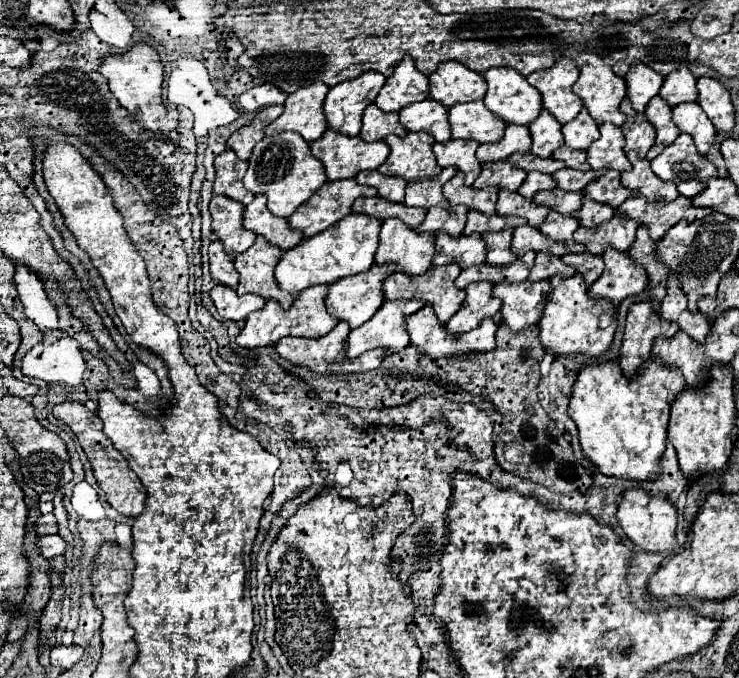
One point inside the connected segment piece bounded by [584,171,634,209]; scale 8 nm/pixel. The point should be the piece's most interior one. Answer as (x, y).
(607, 189)

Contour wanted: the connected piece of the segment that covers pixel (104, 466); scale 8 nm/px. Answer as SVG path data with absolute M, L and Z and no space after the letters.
M66 401L66 403L56 405L52 413L56 419L64 421L74 431L74 435L78 437L78 441L80 441L80 445L82 445L82 449L84 449L90 465L92 465L98 487L106 493L108 503L122 515L138 517L146 507L146 489L140 483L140 479L130 471L128 463L124 463L124 457L114 449L112 441L108 441L108 437L104 437L102 419L94 411L88 411L84 405L74 403L74 401Z

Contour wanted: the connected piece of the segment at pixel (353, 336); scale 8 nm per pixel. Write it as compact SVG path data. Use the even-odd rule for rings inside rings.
M384 301L372 319L360 325L360 329L350 331L348 359L356 359L372 349L382 349L386 353L406 349L410 341L404 329L404 319L422 307L420 301Z

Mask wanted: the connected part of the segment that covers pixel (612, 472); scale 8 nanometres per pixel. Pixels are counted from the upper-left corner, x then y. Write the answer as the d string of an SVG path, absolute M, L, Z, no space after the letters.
M650 357L650 361L646 361L642 367L644 369L640 369L638 375L632 379L622 375L622 369L618 367L618 363L584 367L580 369L580 377L576 379L576 385L572 389L570 417L574 419L578 427L582 453L590 463L598 467L600 473L608 477L634 479L634 481L656 481L662 473L660 459L666 449L668 415L670 415L676 395L680 395L682 389L686 389L686 385L684 385L684 377L680 377L676 369L664 369L664 365L656 361L656 357Z

